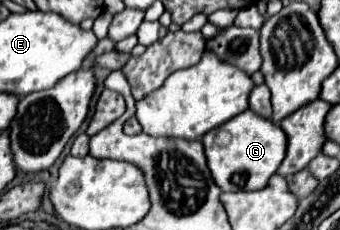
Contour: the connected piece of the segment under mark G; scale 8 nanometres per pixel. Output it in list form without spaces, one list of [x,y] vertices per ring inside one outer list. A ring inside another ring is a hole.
[[[245,110],[239,116],[231,118],[227,124],[221,124],[219,128],[207,132],[203,146],[213,180],[223,192],[261,190],[267,186],[269,178],[277,172],[279,164],[285,158],[287,136],[279,124],[255,114],[253,110]]]

